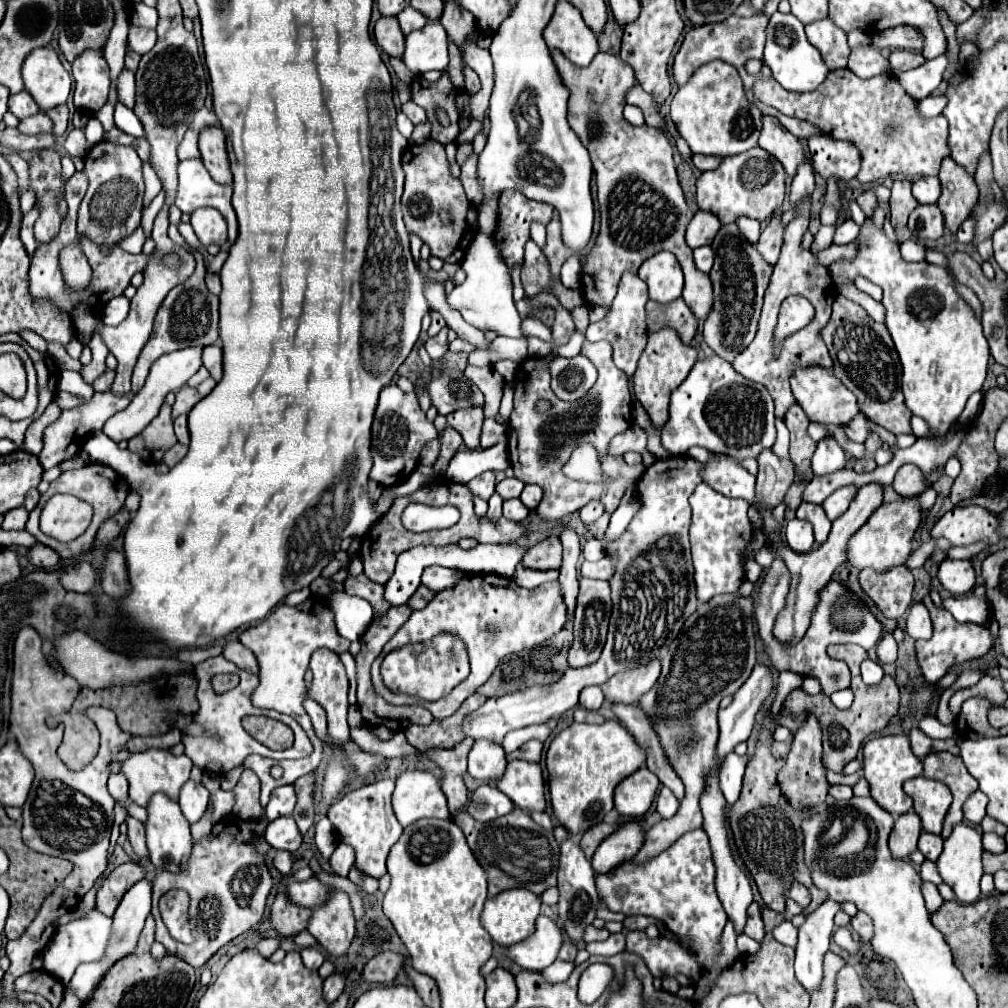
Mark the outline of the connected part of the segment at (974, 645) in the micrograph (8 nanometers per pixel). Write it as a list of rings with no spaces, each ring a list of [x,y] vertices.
[[[923,596],[923,604],[927,606],[927,610],[931,614],[933,636],[929,640],[917,640],[915,652],[917,652],[921,674],[925,676],[925,680],[929,684],[937,684],[951,666],[981,658],[993,648],[993,638],[991,638],[991,632],[987,626],[975,626],[973,622],[957,622],[945,608],[935,606],[929,596]]]

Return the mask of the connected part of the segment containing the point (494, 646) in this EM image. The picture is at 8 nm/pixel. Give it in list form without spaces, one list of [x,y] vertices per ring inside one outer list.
[[[475,574],[463,576],[463,580],[459,580],[459,584],[455,584],[455,588],[447,588],[447,592],[439,592],[427,604],[427,608],[415,610],[411,614],[411,618],[385,644],[383,652],[377,656],[377,660],[373,662],[373,668],[371,668],[375,692],[381,694],[391,704],[405,704],[405,706],[419,704],[421,700],[416,700],[415,697],[391,692],[383,684],[383,678],[379,676],[379,666],[381,666],[383,658],[395,648],[427,642],[439,632],[453,632],[467,644],[467,652],[469,652],[469,660],[471,660],[471,674],[461,684],[457,684],[445,698],[421,703],[427,710],[433,712],[433,716],[437,720],[443,720],[443,718],[451,716],[463,704],[463,700],[467,700],[471,694],[475,694],[475,690],[481,684],[487,682],[487,678],[491,676],[491,672],[495,670],[495,666],[499,664],[499,660],[503,656],[545,644],[551,636],[555,636],[563,628],[565,620],[567,620],[567,606],[563,604],[559,582],[547,582],[533,590],[527,590],[527,588],[517,586],[513,578],[475,576]]]

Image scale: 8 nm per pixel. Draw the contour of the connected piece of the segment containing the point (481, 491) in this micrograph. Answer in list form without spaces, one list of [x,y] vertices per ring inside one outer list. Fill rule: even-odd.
[[[483,472],[481,476],[473,478],[471,482],[467,482],[467,486],[471,488],[471,492],[483,500],[489,500],[495,492],[495,474],[493,472]]]

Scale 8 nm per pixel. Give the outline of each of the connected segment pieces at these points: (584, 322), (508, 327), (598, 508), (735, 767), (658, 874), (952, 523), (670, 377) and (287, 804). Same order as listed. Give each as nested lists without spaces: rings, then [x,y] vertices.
[[[578,306],[571,312],[575,328],[579,330],[579,332],[586,332],[590,323],[589,312],[590,310],[586,306]]]
[[[479,232],[469,244],[465,252],[465,272],[467,280],[447,294],[447,302],[451,304],[451,308],[459,310],[465,322],[479,330],[493,330],[499,336],[509,338],[527,338],[521,330],[521,316],[513,304],[513,284],[509,268],[501,260],[501,254],[491,236]]]
[[[591,500],[591,502],[585,504],[585,508],[583,508],[579,514],[581,514],[581,520],[583,520],[585,524],[591,524],[591,522],[595,522],[603,512],[605,512],[603,504],[601,504],[599,500]]]
[[[729,754],[727,760],[721,766],[719,780],[721,780],[721,790],[725,794],[727,804],[735,804],[737,798],[739,798],[745,766],[747,766],[747,758],[745,756],[737,756],[737,754]]]
[[[697,828],[687,832],[683,838],[675,840],[665,852],[637,866],[625,862],[607,874],[597,874],[595,878],[599,900],[611,910],[625,916],[653,916],[665,922],[665,926],[683,938],[691,940],[691,950],[701,970],[707,970],[707,956],[719,952],[719,936],[727,922],[727,914],[715,892],[715,868],[711,860],[711,848],[707,834]]]
[[[981,506],[953,508],[937,520],[931,538],[947,538],[953,546],[969,546],[975,542],[997,544],[999,516]]]
[[[663,328],[659,332],[649,334],[647,346],[643,350],[637,372],[633,376],[633,390],[655,426],[661,428],[669,420],[669,396],[687,378],[695,360],[697,360],[697,350],[691,346],[685,346],[673,330]]]
[[[279,786],[275,788],[275,792],[271,794],[271,800],[265,808],[265,814],[269,820],[281,818],[281,816],[289,816],[295,808],[295,788],[293,786]]]

